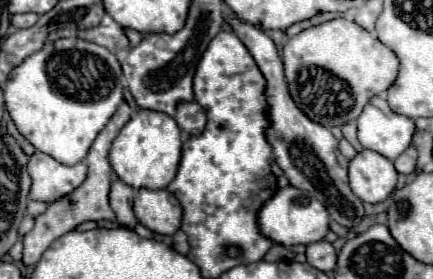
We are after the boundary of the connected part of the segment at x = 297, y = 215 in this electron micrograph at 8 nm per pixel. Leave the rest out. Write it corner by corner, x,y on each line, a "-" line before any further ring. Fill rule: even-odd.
295,186
279,188
259,210
259,230
265,238
283,244
283,246
295,246
295,244
311,244
325,238
329,232
329,214
325,206
307,194
307,190
299,190

